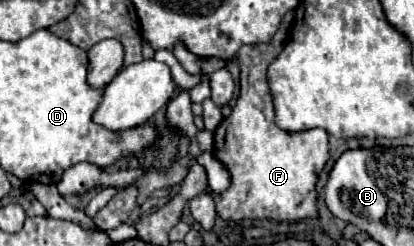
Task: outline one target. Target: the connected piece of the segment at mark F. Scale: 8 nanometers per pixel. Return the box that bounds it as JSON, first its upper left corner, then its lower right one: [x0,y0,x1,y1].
[212,16,330,222]

